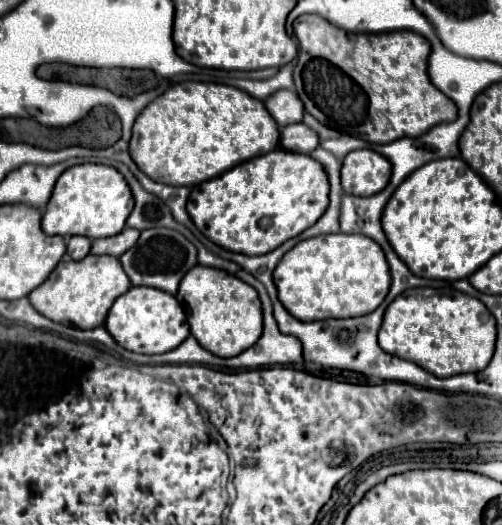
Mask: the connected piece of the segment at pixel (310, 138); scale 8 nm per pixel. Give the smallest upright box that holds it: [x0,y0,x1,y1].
[280,124,318,154]

